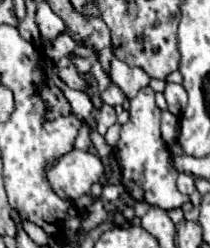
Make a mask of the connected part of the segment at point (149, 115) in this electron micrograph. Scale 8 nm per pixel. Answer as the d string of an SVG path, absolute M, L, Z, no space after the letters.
M144 86L130 100L130 122L126 122L120 130L120 140L116 144L116 160L122 170L122 186L134 200L142 200L150 206L158 206L162 210L180 208L188 202L188 196L180 194L176 188L178 170L172 166L172 156L168 146L160 136L160 108L154 106L154 90Z

